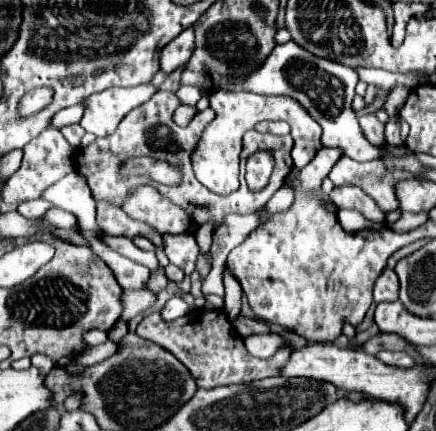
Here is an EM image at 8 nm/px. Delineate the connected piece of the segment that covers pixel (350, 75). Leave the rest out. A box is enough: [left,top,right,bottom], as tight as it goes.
[222,41,382,161]

